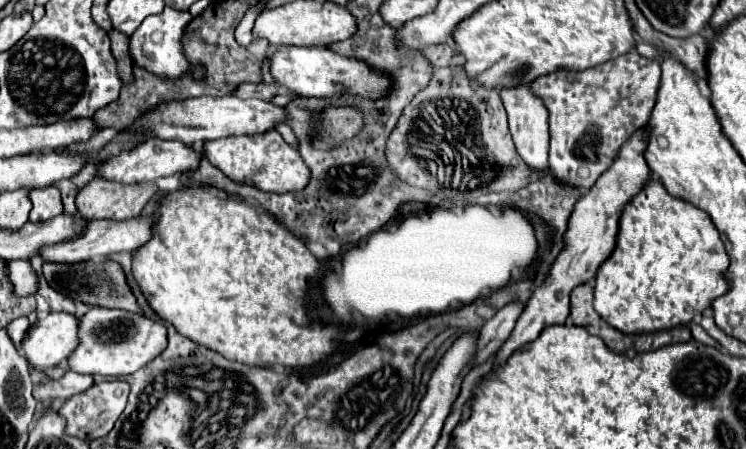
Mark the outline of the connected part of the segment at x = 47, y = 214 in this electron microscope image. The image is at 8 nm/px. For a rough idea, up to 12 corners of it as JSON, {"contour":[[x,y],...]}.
{"contour":[[56,186],[30,190],[30,222],[62,212]]}

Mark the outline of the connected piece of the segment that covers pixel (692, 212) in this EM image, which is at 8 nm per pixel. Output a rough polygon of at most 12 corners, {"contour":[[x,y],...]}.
{"contour":[[650,180],[594,308],[622,334],[686,326],[730,290],[710,216]]}

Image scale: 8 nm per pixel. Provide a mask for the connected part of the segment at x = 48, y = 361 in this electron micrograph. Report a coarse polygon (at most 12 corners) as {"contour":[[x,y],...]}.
{"contour":[[50,312],[30,326],[22,350],[38,370],[78,346],[78,320]]}

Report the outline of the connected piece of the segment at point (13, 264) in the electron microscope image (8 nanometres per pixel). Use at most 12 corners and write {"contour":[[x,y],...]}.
{"contour":[[10,260],[8,280],[18,298],[38,292],[30,260]]}

